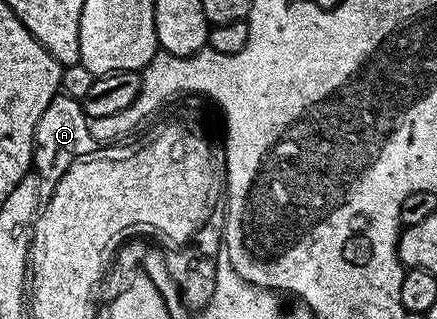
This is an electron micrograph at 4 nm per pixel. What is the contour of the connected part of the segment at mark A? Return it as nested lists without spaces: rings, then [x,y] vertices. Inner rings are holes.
[[[64,94],[53,98],[49,106],[45,106],[45,114],[41,114],[41,122],[37,122],[35,131],[35,149],[33,150],[34,175],[39,175],[37,192],[40,197],[46,198],[54,194],[56,177],[59,177],[63,168],[69,162],[84,159],[96,151],[96,137],[91,134],[91,121],[88,120],[80,101]]]

